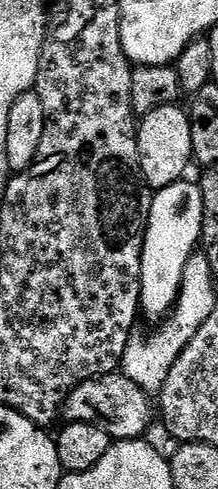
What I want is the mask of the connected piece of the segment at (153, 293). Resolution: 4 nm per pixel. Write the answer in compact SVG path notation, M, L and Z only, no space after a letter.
M183 178L172 186L164 186L153 193L150 201L150 217L146 223L146 237L142 247L140 266L140 290L142 303L140 312L155 322L170 315L178 303L178 291L184 278L184 266L188 258L195 255L202 239L202 195L197 183Z

